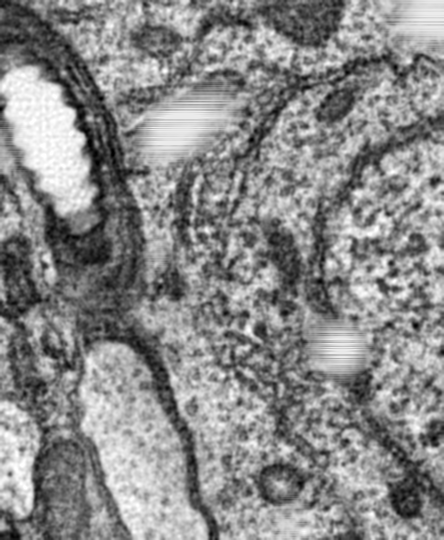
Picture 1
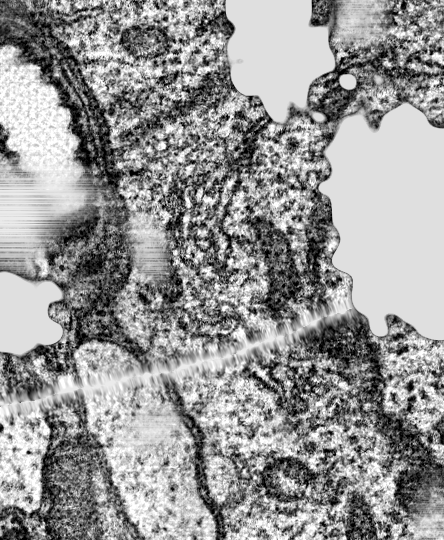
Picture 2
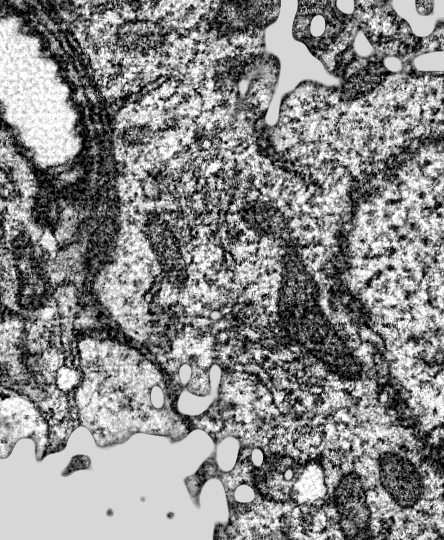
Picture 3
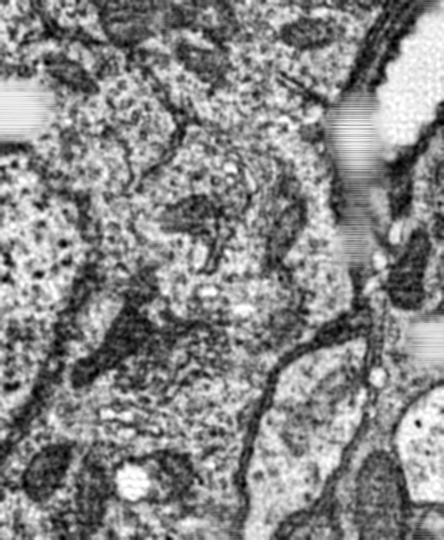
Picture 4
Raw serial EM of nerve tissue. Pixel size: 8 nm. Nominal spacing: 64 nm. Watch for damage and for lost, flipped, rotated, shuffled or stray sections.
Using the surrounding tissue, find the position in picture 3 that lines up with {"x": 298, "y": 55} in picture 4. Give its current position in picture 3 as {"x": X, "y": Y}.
{"x": 145, "y": 55}

